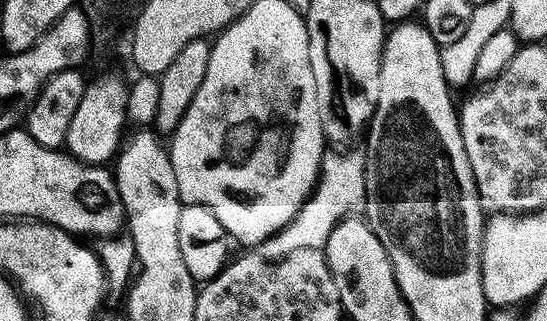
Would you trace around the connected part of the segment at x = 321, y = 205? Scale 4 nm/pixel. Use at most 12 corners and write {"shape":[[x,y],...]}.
{"shape":[[362,150],[321,159],[296,216],[259,245],[277,260],[322,248],[366,207]]}

